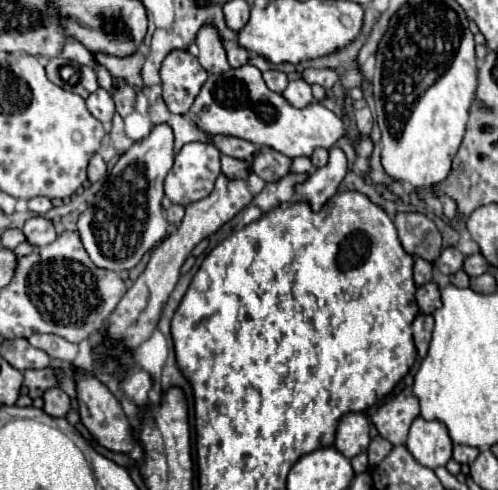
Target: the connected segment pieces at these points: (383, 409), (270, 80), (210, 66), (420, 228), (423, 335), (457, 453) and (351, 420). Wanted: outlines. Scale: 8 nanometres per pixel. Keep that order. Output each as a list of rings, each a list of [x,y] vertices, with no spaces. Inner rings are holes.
[[[400,391],[378,407],[378,411],[372,415],[372,423],[376,425],[378,433],[392,445],[404,445],[408,429],[418,415],[418,399],[410,393]]]
[[[270,69],[270,71],[264,71],[264,81],[266,85],[276,91],[276,93],[282,93],[288,85],[288,79],[286,79],[286,73],[282,71],[276,71],[276,69]]]
[[[202,25],[202,29],[196,35],[196,45],[200,49],[198,59],[200,65],[208,71],[208,73],[224,73],[230,69],[228,59],[226,59],[226,49],[222,43],[222,35],[214,25]]]
[[[396,213],[394,223],[402,247],[416,257],[434,261],[442,249],[442,237],[432,219],[424,213]]]
[[[416,315],[412,321],[412,333],[414,333],[414,343],[418,349],[418,355],[424,357],[428,353],[428,345],[432,339],[432,329],[434,329],[434,319],[432,315]]]
[[[454,445],[454,461],[458,463],[472,463],[478,457],[480,449],[470,445]]]
[[[346,413],[336,429],[334,447],[352,459],[358,453],[364,453],[370,443],[370,425],[364,413]]]

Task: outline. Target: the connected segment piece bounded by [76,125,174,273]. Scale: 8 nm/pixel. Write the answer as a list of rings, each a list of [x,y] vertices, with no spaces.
[[[156,125],[146,139],[120,155],[108,181],[96,193],[94,203],[80,213],[76,221],[78,235],[96,267],[116,273],[130,271],[144,253],[152,251],[168,235],[168,221],[160,203],[164,197],[164,177],[174,161],[172,141],[172,129],[168,125]]]

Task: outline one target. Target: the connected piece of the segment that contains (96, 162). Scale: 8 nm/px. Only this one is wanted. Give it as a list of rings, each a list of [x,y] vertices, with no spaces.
[[[94,153],[92,159],[90,159],[90,163],[88,163],[88,179],[90,179],[90,183],[96,183],[104,175],[106,175],[106,163],[100,157],[100,153]]]

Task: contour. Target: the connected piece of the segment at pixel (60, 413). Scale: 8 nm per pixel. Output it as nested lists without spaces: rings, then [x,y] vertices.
[[[52,387],[50,391],[44,391],[42,399],[44,399],[44,413],[52,417],[66,417],[70,409],[70,397],[60,387]]]

